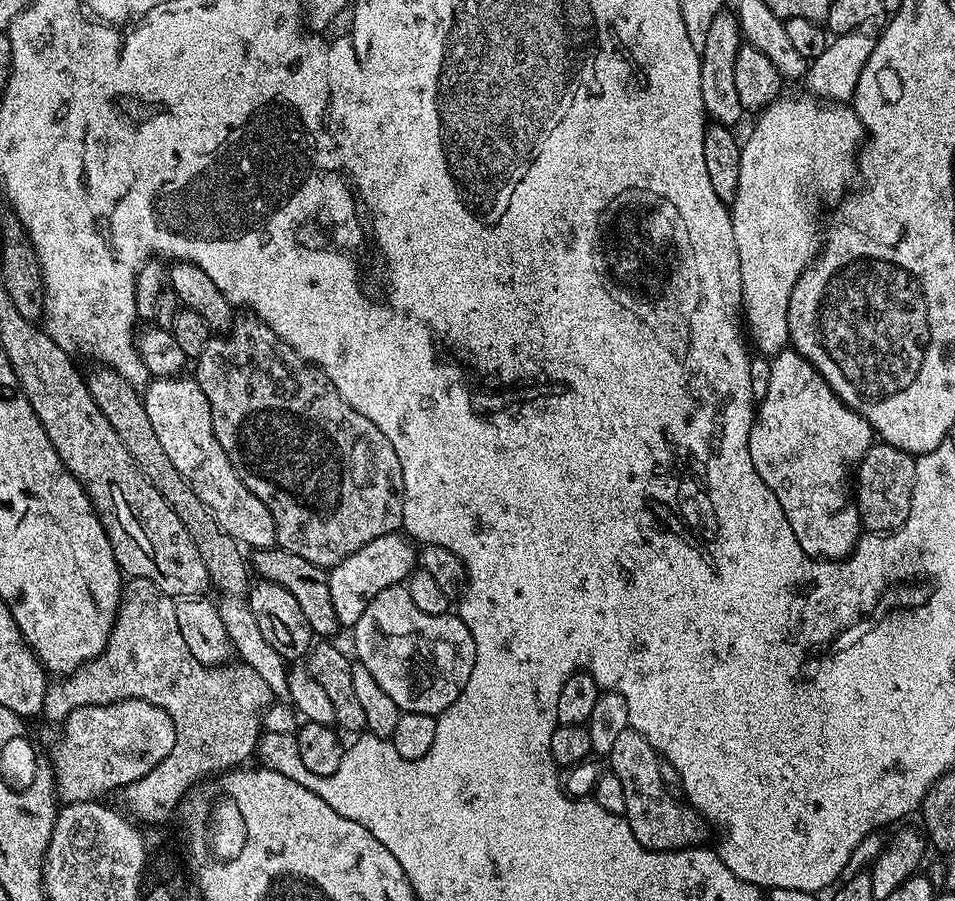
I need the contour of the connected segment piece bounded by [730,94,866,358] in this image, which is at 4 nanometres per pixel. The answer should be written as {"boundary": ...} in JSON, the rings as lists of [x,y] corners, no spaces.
{"boundary":[[[781,94],[772,101],[770,105],[770,113],[772,112],[772,124],[756,124],[752,128],[752,133],[748,136],[748,141],[743,141],[740,150],[740,169],[738,170],[738,186],[737,196],[730,203],[730,211],[732,214],[732,225],[734,226],[734,246],[738,246],[738,266],[742,270],[742,316],[746,321],[746,332],[750,337],[751,343],[756,343],[755,351],[769,358],[777,356],[781,350],[789,347],[788,329],[785,327],[788,323],[788,303],[790,302],[790,294],[794,290],[794,286],[798,282],[798,278],[807,270],[809,264],[816,259],[822,247],[821,229],[816,229],[816,216],[812,213],[811,196],[816,196],[821,192],[824,196],[840,196],[843,197],[844,191],[848,188],[848,183],[858,176],[858,153],[866,139],[866,133],[862,122],[858,118],[855,107],[849,106],[847,103],[825,102],[811,94],[803,94],[804,96],[787,96]]]}

